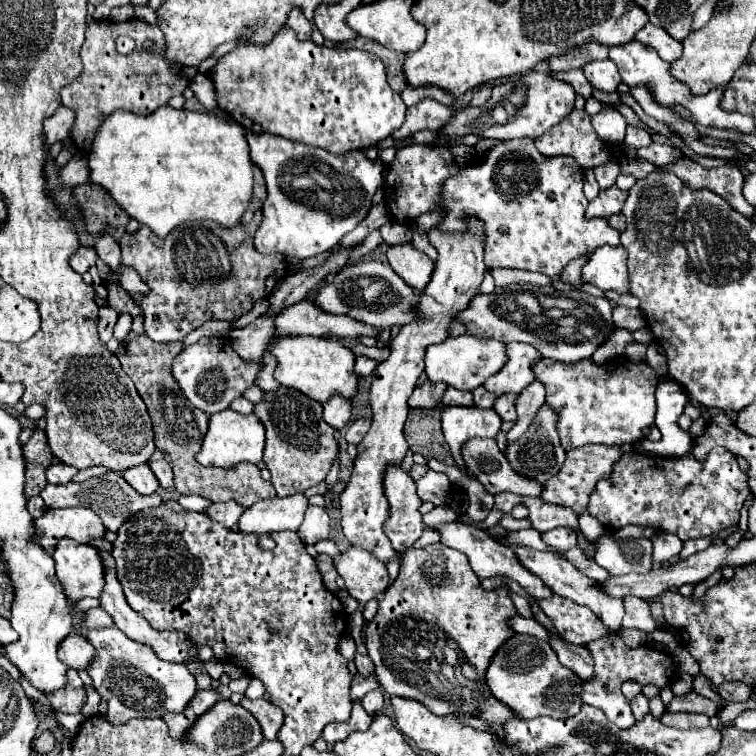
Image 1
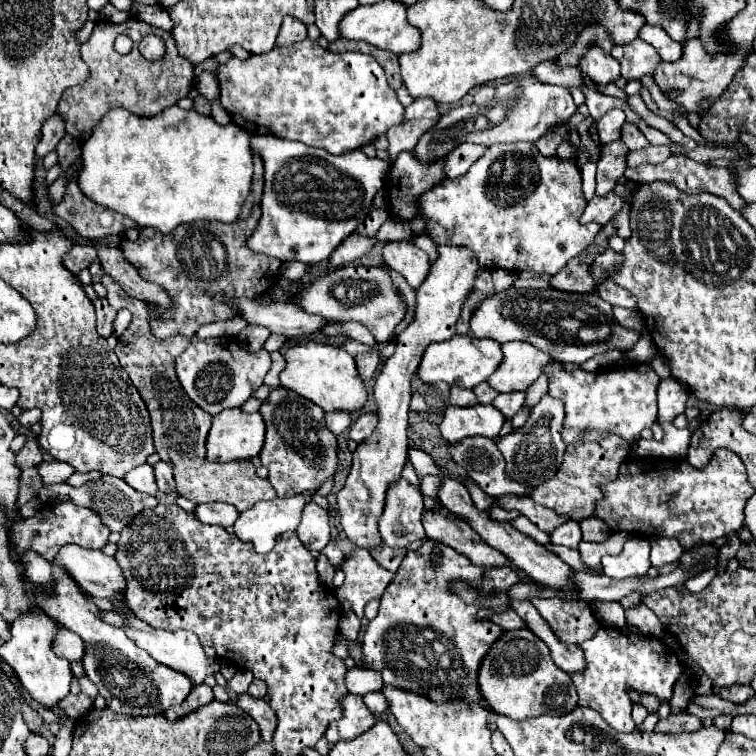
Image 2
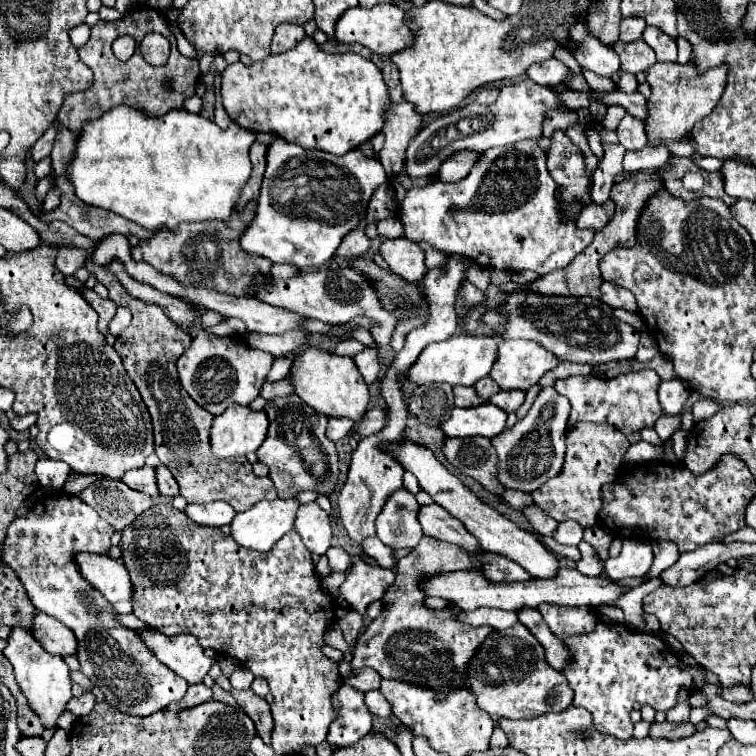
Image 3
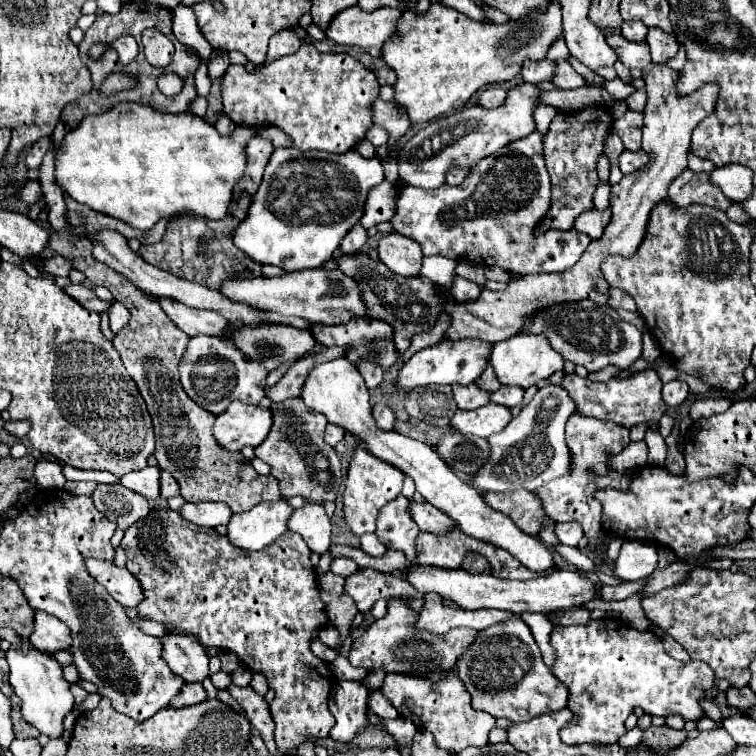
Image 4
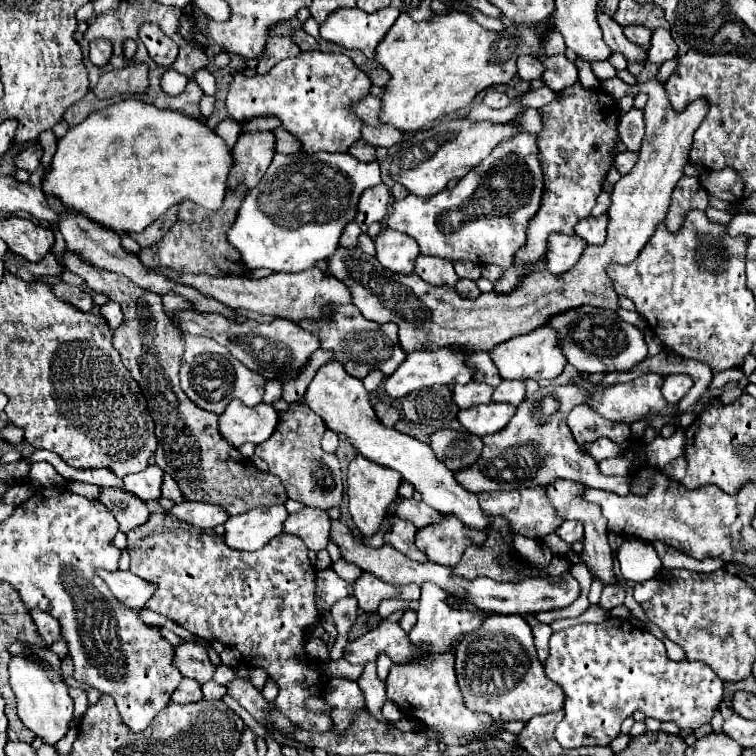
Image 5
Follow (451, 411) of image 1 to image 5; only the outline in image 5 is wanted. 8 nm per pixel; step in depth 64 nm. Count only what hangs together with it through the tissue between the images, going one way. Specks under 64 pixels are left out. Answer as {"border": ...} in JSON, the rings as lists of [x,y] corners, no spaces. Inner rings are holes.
{"border":[[[490,402],[486,406],[460,410],[458,420],[468,432],[476,436],[486,436],[486,434],[500,432],[508,424],[508,420],[514,416],[514,412],[516,412],[516,406],[512,404]]]}

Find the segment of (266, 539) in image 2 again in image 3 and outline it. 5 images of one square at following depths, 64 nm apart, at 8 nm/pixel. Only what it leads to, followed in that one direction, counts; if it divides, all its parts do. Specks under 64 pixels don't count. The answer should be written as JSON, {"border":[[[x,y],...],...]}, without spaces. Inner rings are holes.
{"border":[[[296,498],[262,500],[250,510],[234,516],[230,534],[242,548],[268,552],[286,532],[294,528],[298,506]]]}

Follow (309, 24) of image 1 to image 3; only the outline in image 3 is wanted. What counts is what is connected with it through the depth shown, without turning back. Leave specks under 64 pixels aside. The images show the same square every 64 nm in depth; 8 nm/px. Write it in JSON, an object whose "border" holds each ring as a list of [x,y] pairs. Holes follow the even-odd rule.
{"border":[[[282,24],[276,28],[274,38],[272,38],[272,46],[270,46],[270,54],[280,54],[286,50],[292,50],[302,38],[304,38],[304,28],[296,26],[296,24]]]}

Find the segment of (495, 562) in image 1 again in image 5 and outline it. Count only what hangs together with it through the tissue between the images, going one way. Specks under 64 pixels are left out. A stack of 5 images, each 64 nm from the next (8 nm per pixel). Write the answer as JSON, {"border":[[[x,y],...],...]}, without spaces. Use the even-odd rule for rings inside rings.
{"border":[[[400,496],[400,502],[396,504],[394,512],[396,512],[396,518],[412,522],[416,528],[428,526],[440,518],[440,512],[436,512],[428,504],[418,502],[414,498],[402,498],[402,496]]]}

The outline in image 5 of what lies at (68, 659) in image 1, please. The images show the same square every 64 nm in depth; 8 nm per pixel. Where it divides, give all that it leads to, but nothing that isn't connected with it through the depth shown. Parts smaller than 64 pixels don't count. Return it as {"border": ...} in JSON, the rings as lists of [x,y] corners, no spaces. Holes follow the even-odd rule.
{"border":[[[36,608],[28,610],[28,612],[30,612],[30,616],[32,616],[32,620],[34,620],[34,624],[36,624],[46,646],[50,646],[52,642],[56,642],[60,638],[60,624],[56,618],[52,618],[48,612],[36,610]]]}

